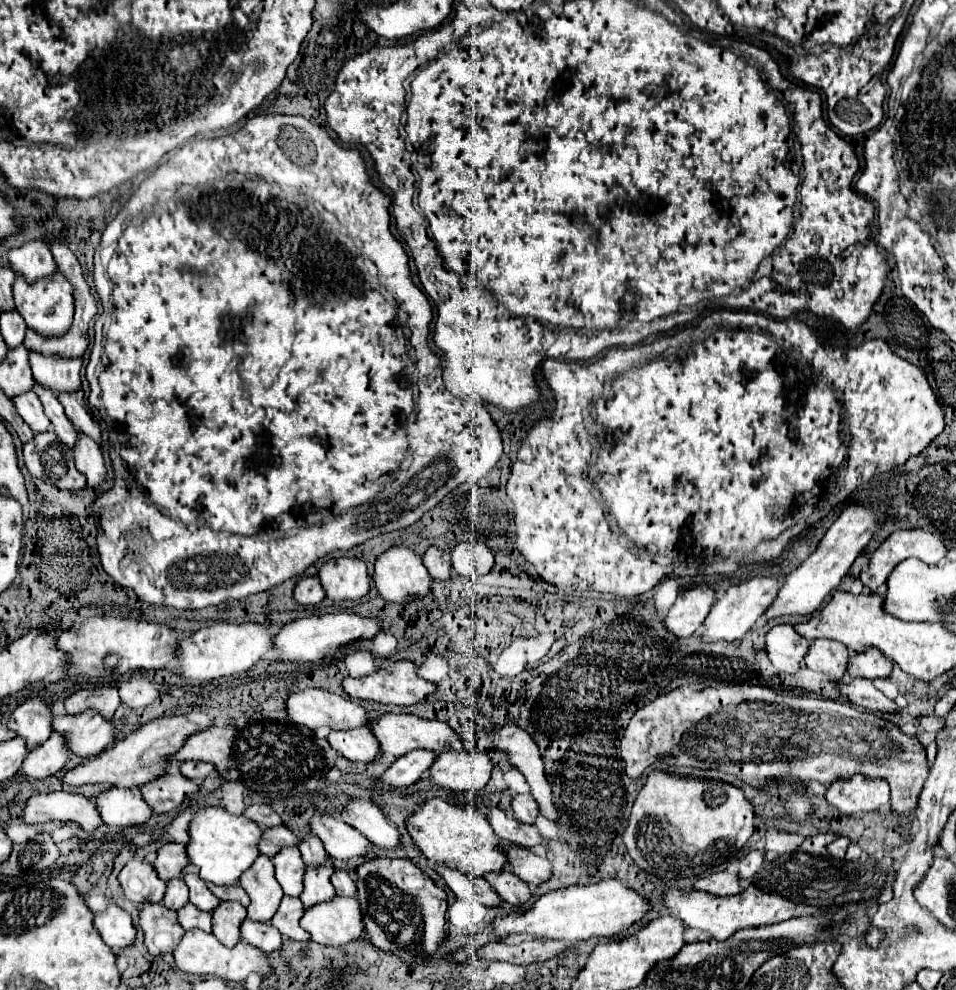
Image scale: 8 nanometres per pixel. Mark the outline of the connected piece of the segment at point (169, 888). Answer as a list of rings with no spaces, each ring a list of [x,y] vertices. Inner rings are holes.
[[[174,878],[166,884],[166,894],[162,904],[170,910],[178,910],[180,906],[184,906],[188,902],[188,886],[184,884],[182,878]]]

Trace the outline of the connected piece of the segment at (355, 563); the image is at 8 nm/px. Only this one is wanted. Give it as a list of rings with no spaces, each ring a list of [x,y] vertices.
[[[332,558],[320,568],[318,576],[326,596],[334,602],[358,600],[370,590],[368,570],[360,558]]]

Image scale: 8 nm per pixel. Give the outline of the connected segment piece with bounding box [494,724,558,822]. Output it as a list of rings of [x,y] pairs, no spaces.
[[[506,724],[494,732],[494,746],[504,750],[508,754],[510,764],[516,766],[526,776],[526,782],[530,784],[532,796],[540,804],[542,814],[548,820],[556,822],[558,812],[552,802],[552,790],[550,790],[550,784],[546,782],[542,754],[536,742],[516,724]]]

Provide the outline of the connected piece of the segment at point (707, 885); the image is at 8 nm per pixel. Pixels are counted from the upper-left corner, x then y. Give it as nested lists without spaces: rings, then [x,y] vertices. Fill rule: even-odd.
[[[718,872],[718,874],[710,874],[710,876],[700,878],[694,884],[694,888],[706,890],[706,892],[712,892],[712,894],[718,894],[718,896],[732,896],[732,894],[740,894],[740,890],[744,886],[742,886],[742,880],[738,878],[738,874]]]

